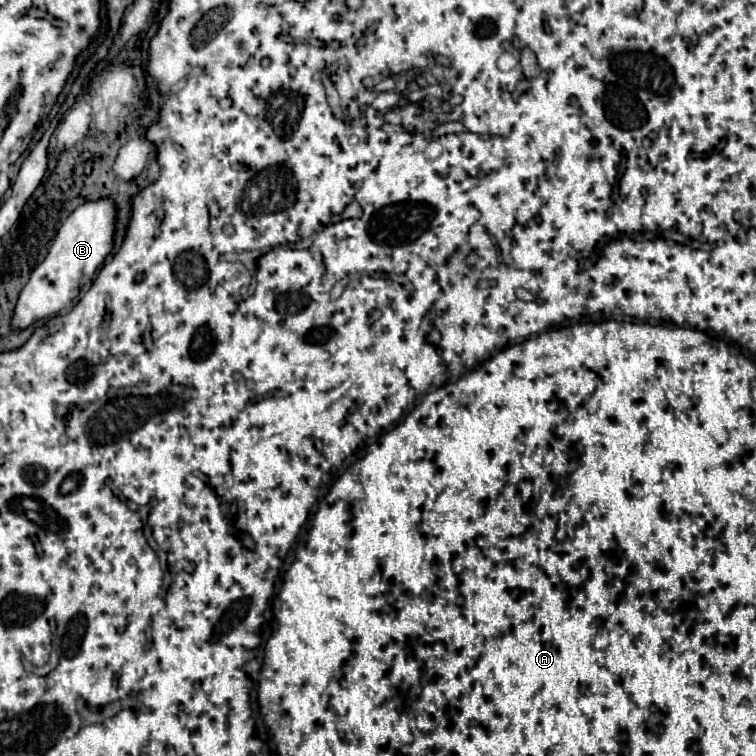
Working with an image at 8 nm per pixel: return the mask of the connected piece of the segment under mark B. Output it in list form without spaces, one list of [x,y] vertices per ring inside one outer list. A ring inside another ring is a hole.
[[[109,198],[97,202],[85,202],[69,214],[69,218],[57,230],[53,246],[49,248],[45,260],[31,272],[29,282],[19,292],[17,304],[11,316],[13,332],[21,332],[41,318],[51,318],[69,306],[77,296],[81,286],[95,278],[95,272],[105,262],[105,256],[113,248],[115,234],[115,204]]]

